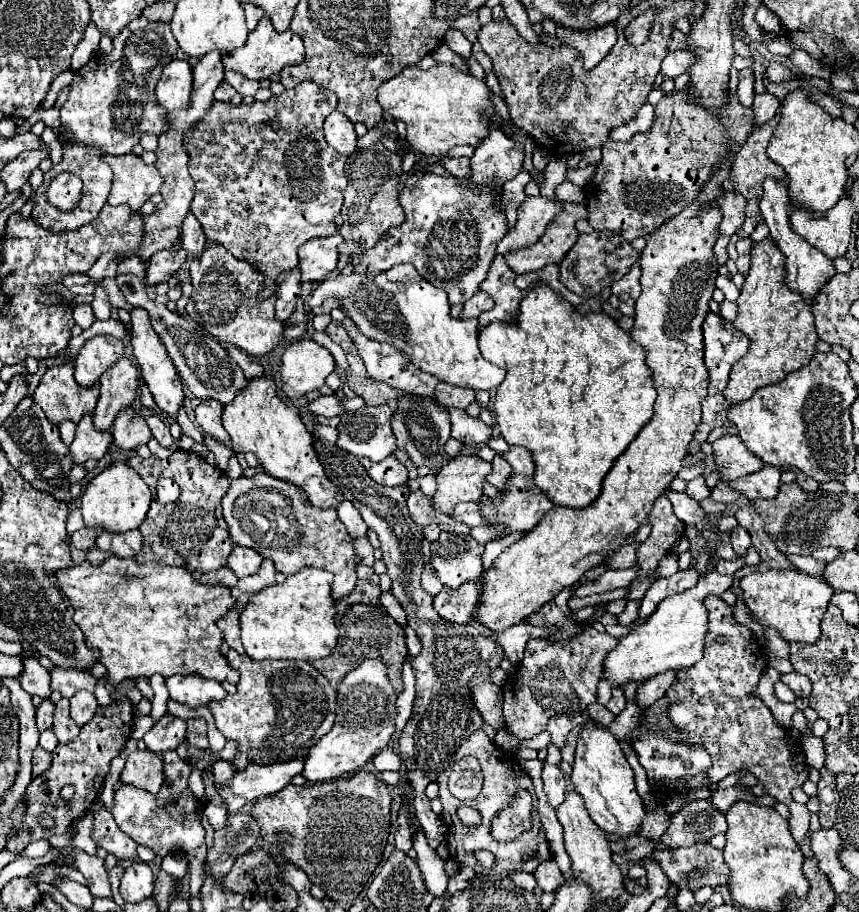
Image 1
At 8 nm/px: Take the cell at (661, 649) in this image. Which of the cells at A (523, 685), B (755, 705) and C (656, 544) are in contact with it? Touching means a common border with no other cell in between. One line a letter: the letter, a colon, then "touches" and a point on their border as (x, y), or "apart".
A: touches (605, 655)
B: touches (704, 634)
C: apart

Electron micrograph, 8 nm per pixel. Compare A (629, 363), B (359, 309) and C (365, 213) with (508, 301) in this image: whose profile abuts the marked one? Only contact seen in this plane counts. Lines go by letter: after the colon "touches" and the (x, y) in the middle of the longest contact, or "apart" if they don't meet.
A: touches (516, 315)
B: touches (478, 324)
C: apart

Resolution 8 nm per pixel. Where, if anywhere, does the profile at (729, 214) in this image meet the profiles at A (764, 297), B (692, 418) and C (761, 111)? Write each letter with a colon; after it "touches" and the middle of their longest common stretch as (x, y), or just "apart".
A: apart
B: touches (718, 227)
C: apart

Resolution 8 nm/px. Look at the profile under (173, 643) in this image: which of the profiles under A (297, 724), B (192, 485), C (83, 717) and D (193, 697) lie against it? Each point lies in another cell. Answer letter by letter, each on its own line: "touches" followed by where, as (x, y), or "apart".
A: touches (232, 667)
B: touches (166, 566)
C: apart
D: touches (195, 673)

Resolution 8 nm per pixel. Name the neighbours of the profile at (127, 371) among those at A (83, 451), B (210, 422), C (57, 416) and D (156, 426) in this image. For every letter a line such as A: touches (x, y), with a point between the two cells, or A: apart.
A: touches (98, 430)
B: apart
C: touches (97, 399)
D: apart

